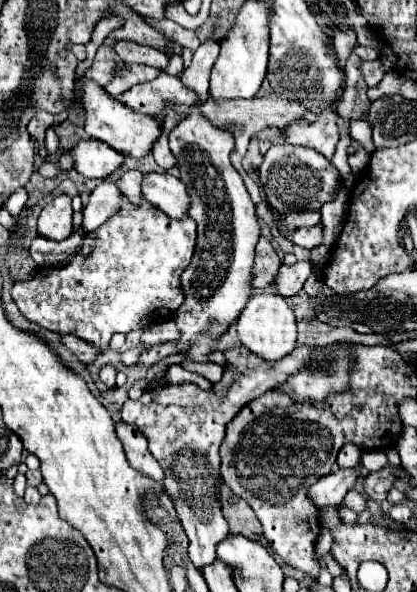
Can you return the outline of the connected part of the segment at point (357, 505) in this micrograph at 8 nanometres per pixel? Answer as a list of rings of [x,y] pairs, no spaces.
[[[350,491],[350,493],[344,497],[344,501],[340,503],[340,507],[348,507],[348,509],[360,513],[360,511],[366,509],[366,497],[364,497],[362,493],[358,493],[358,491]]]

